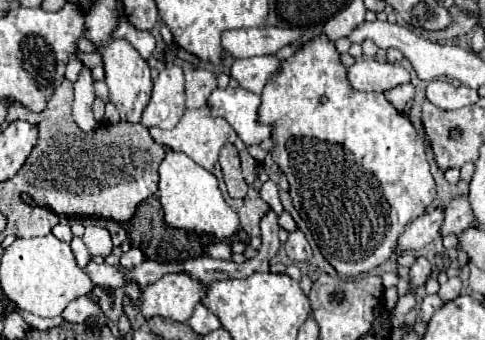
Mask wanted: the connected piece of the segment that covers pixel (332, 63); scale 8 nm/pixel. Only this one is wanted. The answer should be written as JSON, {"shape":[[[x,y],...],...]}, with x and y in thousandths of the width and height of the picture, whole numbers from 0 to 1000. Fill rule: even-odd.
{"shape":[[[670,100],[629,124],[600,171],[584,176],[584,194],[575,212],[567,212],[542,271],[538,271],[538,312],[534,312],[534,359],[538,365],[559,365],[559,412],[563,412],[563,441],[559,459],[571,476],[571,488],[579,494],[579,506],[592,518],[596,529],[596,571],[604,588],[604,606],[616,629],[633,635],[633,665],[641,671],[641,688],[654,712],[654,724],[662,729],[666,753],[678,765],[678,776],[703,806],[703,812],[740,812],[748,800],[761,800],[765,788],[798,771],[806,759],[806,747],[819,729],[819,700],[831,688],[831,676],[839,671],[839,659],[852,653],[852,641],[864,641],[897,588],[897,529],[885,506],[885,476],[876,459],[876,435],[868,406],[860,400],[852,365],[843,359],[843,347],[835,347],[798,288],[794,276],[781,271],[740,271],[728,265],[724,247],[715,241],[715,200],[707,194],[699,153],[691,147],[687,118],[678,118]]]}

